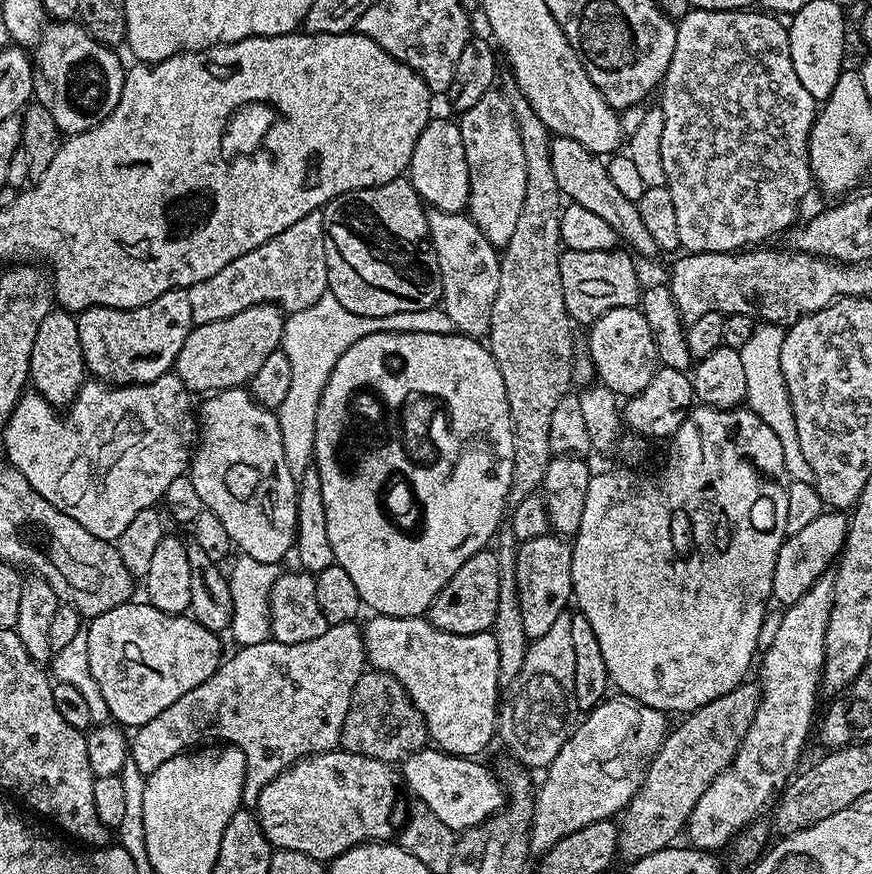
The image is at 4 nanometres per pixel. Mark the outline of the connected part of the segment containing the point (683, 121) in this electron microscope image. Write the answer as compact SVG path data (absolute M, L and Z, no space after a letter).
M692 8L683 13L676 24L674 58L670 58L664 83L659 89L658 106L664 115L662 122L662 170L666 170L664 183L670 190L670 198L674 198L674 215L678 218L678 238L680 248L685 253L738 252L749 246L763 245L783 228L791 229L797 223L796 211L799 210L800 203L807 198L808 191L814 188L808 139L816 121L818 102L810 98L810 93L803 88L798 74L794 74L794 62L790 62L790 38L787 27L783 23L780 25L776 20L779 19L775 15L763 10L719 12Z

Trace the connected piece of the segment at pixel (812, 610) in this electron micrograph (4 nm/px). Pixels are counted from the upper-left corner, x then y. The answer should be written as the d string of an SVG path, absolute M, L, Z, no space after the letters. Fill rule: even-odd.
M825 574L798 598L798 602L783 609L774 640L758 660L760 701L753 722L729 767L714 778L688 818L686 836L688 834L687 843L691 847L715 853L728 835L731 837L737 830L753 823L759 817L756 815L768 803L771 805L781 789L793 779L804 742L814 728L812 714L816 708L816 691L819 693L822 688L824 643L833 594L832 576Z

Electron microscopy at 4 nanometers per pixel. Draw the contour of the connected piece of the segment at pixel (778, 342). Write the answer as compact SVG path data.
M757 323L753 327L746 346L738 351L742 358L742 367L746 374L746 407L758 414L782 442L782 458L787 475L792 478L810 477L810 466L806 466L806 457L802 455L802 446L798 446L798 426L794 426L794 408L790 406L790 396L786 390L786 378L782 378L782 342L785 329L779 324Z

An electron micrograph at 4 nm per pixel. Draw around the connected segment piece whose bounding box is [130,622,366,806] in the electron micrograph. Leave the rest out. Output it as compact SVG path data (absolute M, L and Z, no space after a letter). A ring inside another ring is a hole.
M359 623L329 624L322 638L310 638L310 642L283 644L274 639L263 640L254 646L237 647L232 657L225 659L220 669L202 686L194 686L187 694L182 694L178 702L166 706L162 714L150 718L130 736L130 759L144 777L150 775L162 762L179 752L199 745L203 736L217 736L217 741L233 744L242 750L246 758L246 778L244 779L243 803L254 806L258 794L278 778L287 768L297 764L305 756L318 752L330 752L340 748L342 722L346 722L346 710L350 710L350 698L358 678L366 670L366 649Z

